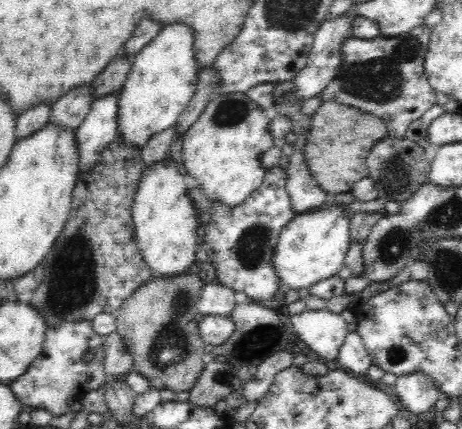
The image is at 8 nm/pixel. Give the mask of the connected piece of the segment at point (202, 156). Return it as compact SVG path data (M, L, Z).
M226 92L217 94L209 104L207 104L207 108L201 113L199 120L196 120L187 130L186 135L183 139L182 144L182 164L186 168L187 174L190 178L190 181L193 184L199 184L199 186L203 187L203 191L205 191L205 195L211 198L212 200L217 200L218 202L223 202L228 206L237 206L237 204L241 204L243 200L246 200L247 196L253 192L256 188L259 188L259 185L262 183L264 179L264 174L267 168L263 167L261 163L261 158L269 148L273 145L273 136L271 136L271 131L269 131L269 124L271 118L266 115L266 110L263 107L259 106L257 102L251 100L251 97L248 97L244 92Z

